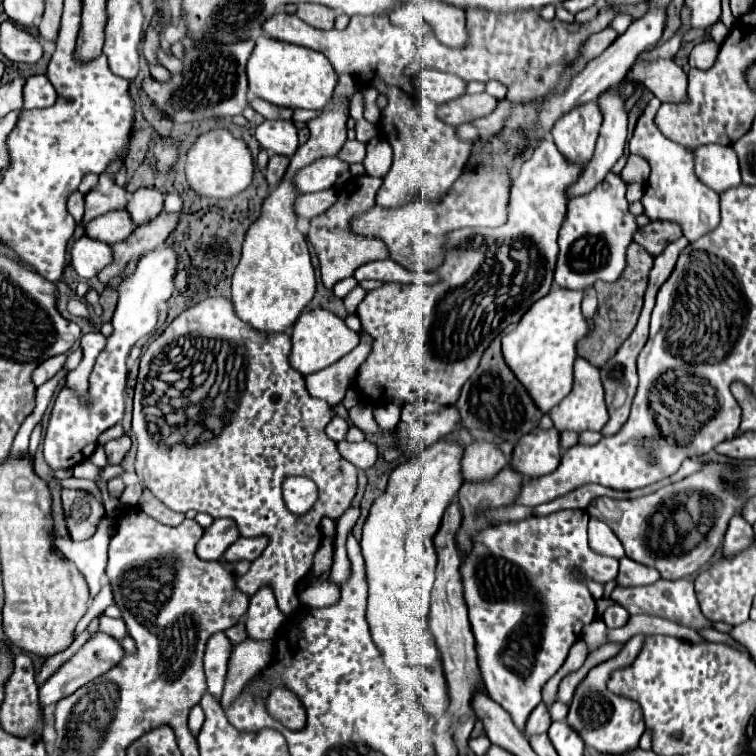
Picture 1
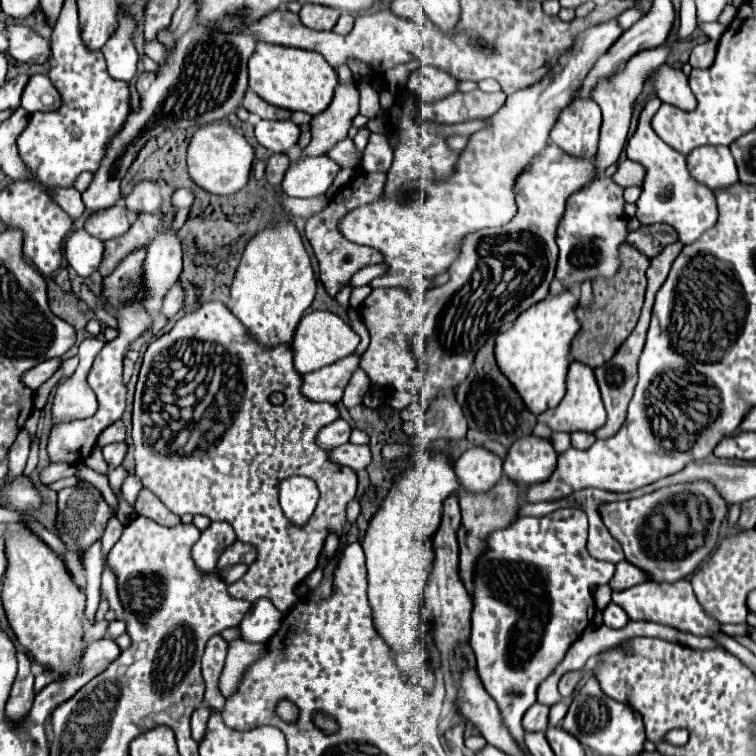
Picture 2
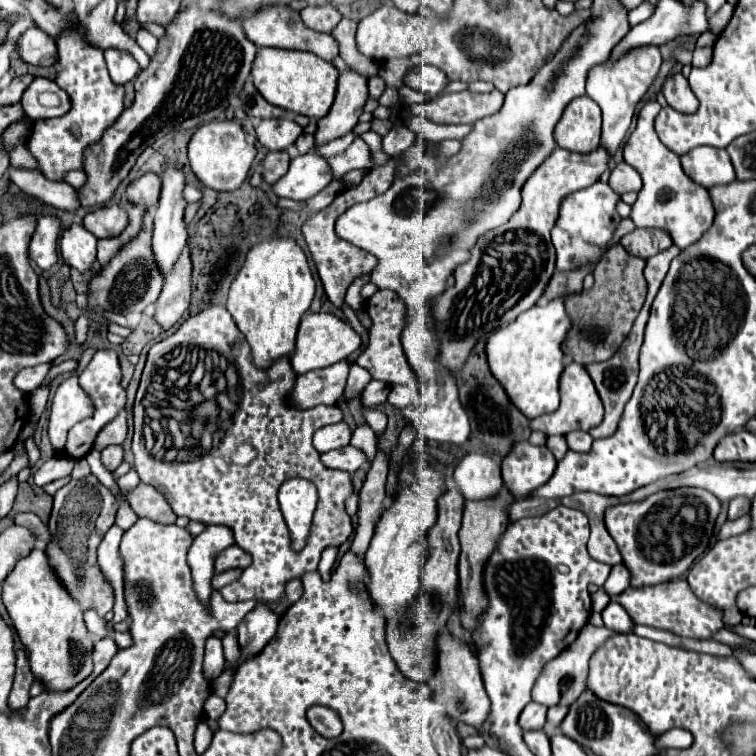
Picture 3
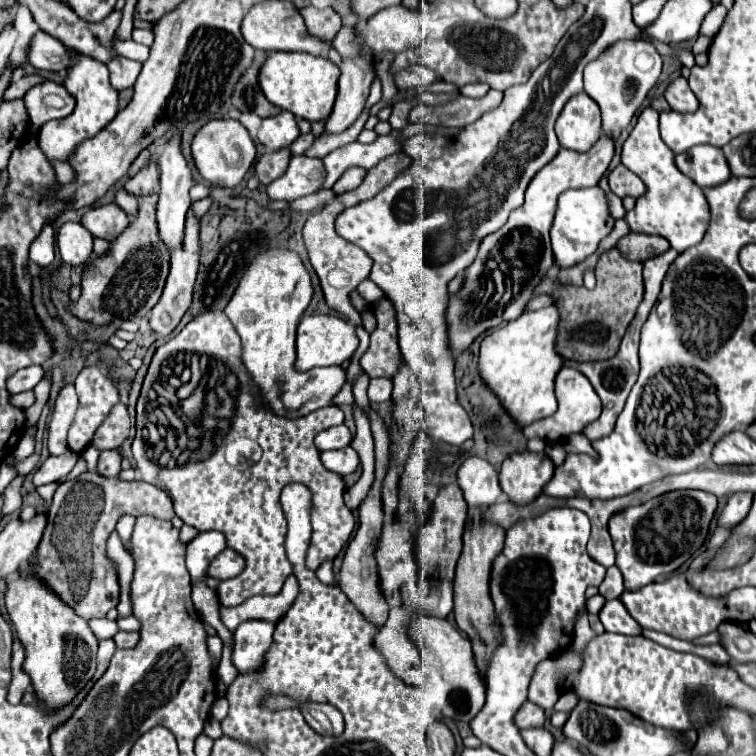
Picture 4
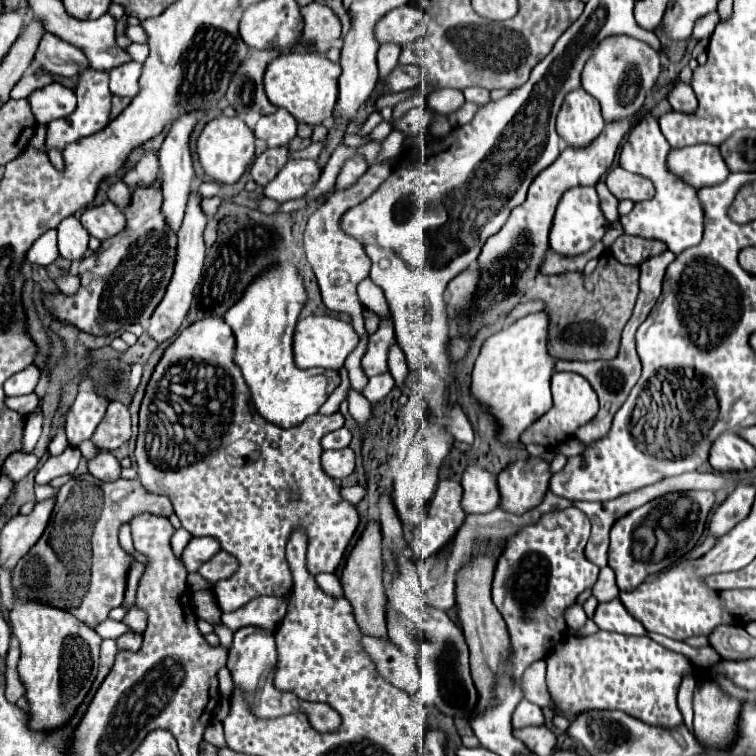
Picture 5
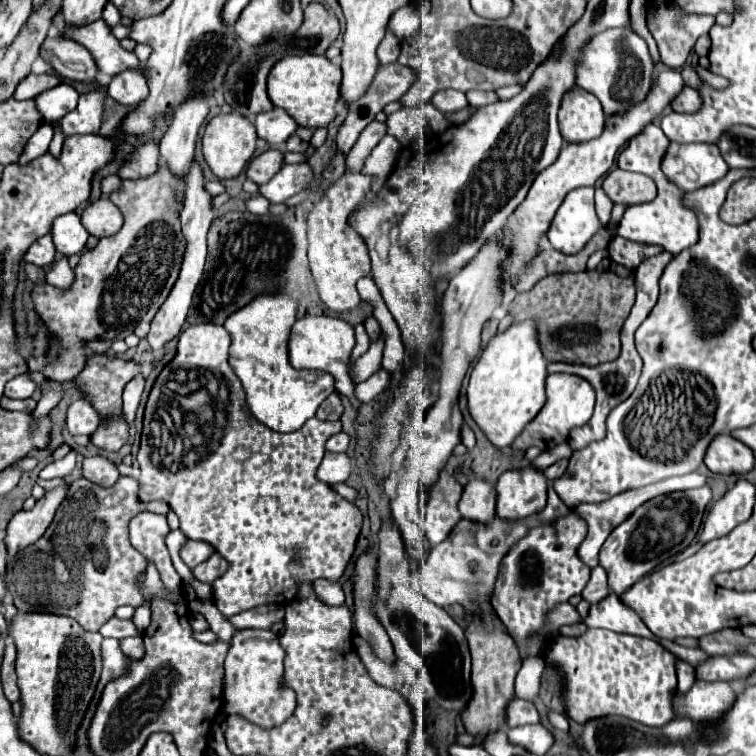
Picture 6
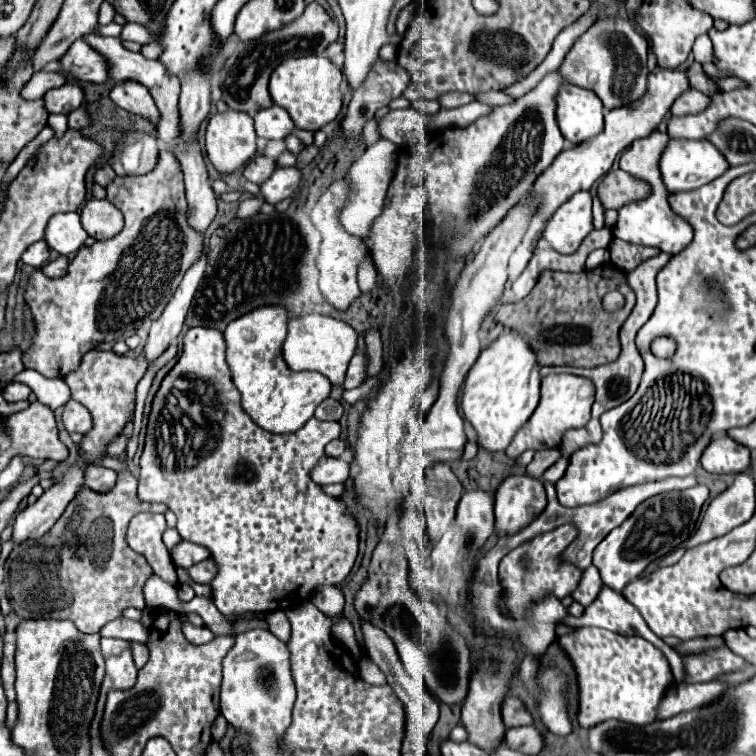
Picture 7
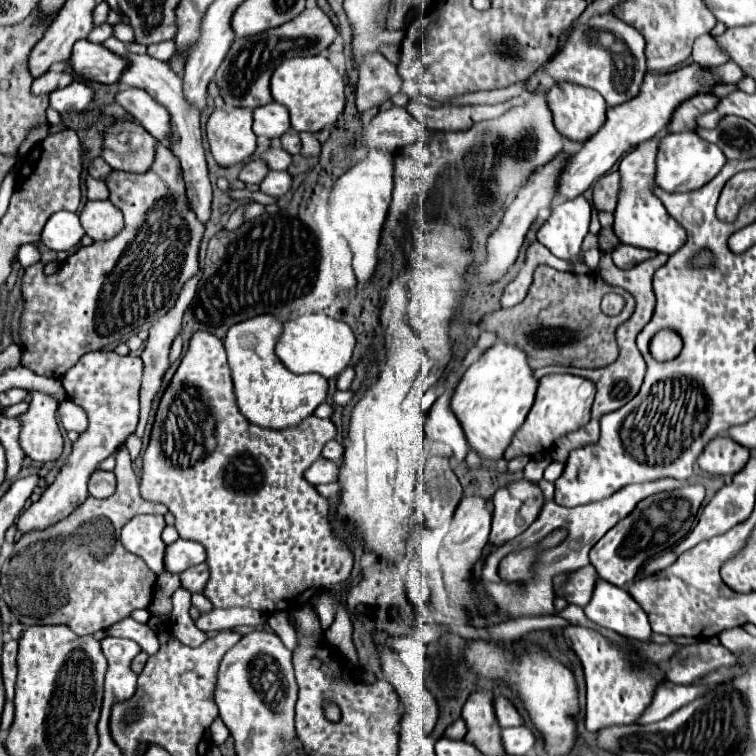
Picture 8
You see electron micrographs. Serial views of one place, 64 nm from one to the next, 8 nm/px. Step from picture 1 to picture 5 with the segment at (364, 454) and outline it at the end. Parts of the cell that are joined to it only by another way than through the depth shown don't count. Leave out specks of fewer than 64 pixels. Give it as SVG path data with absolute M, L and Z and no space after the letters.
M350 448L344 450L324 450L322 454L322 470L326 470L326 476L332 480L344 480L354 472L354 452Z

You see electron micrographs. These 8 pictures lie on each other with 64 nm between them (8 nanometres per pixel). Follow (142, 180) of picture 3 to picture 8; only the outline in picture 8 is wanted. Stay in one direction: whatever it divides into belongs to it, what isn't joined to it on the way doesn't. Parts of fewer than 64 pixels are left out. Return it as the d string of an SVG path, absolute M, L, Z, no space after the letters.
M116 120L104 130L102 158L114 170L146 172L154 162L156 138L152 138L140 124L132 120Z

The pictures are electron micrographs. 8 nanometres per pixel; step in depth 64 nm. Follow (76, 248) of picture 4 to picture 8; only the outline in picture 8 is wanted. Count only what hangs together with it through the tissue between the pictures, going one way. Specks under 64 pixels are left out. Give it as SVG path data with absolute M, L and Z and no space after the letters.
M56 212L48 218L40 242L50 250L74 252L80 246L80 238L84 236L84 228L78 222L78 214L74 212Z

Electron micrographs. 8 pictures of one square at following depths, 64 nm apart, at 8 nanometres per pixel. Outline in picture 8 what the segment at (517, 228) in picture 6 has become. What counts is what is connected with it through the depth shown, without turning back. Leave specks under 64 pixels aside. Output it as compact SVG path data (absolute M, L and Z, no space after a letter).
M688 64L684 68L678 68L676 72L668 74L646 74L640 94L634 96L634 100L628 100L620 106L608 108L606 122L600 128L596 136L592 136L582 150L578 150L574 156L570 156L568 166L564 168L560 182L558 182L558 194L564 198L576 198L584 190L588 190L600 176L604 176L628 150L634 150L638 144L654 138L666 124L670 122L676 104L682 104L690 96L696 94L710 94L712 88L720 84L720 78L712 74L710 66L702 64Z

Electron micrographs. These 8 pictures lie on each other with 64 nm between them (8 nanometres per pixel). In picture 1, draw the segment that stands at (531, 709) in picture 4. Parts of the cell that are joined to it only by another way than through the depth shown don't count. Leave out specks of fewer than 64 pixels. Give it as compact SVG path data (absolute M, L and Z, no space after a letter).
M538 704L534 708L534 712L530 712L530 718L526 720L526 736L532 736L532 734L544 734L548 732L552 720L550 720L550 714L548 714L548 706L546 704Z

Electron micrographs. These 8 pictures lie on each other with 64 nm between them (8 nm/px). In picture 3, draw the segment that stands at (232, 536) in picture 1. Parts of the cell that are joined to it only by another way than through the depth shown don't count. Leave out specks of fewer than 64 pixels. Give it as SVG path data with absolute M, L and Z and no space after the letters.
M208 526L202 534L198 534L188 550L188 566L192 570L194 590L198 600L206 606L210 600L210 580L214 576L214 558L234 544L232 532L224 526Z

